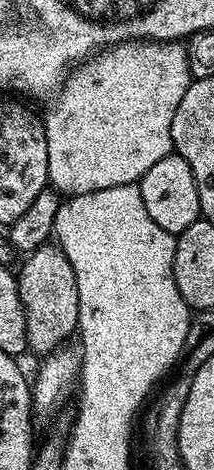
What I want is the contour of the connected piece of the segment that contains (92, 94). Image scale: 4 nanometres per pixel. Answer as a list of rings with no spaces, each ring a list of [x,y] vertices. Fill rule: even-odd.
[[[134,40],[120,42],[118,46],[110,46],[96,51],[85,59],[76,68],[70,69],[69,77],[65,85],[57,91],[52,99],[53,107],[43,114],[45,123],[45,135],[47,136],[47,154],[53,154],[53,167],[49,169],[49,186],[56,190],[58,195],[72,196],[74,194],[86,194],[87,192],[99,192],[99,188],[115,188],[119,184],[137,184],[154,164],[159,164],[168,154],[174,153],[171,140],[171,120],[175,120],[175,108],[179,108],[179,100],[183,100],[183,92],[187,92],[191,81],[189,61],[185,51],[185,42],[150,42],[148,40]]]

